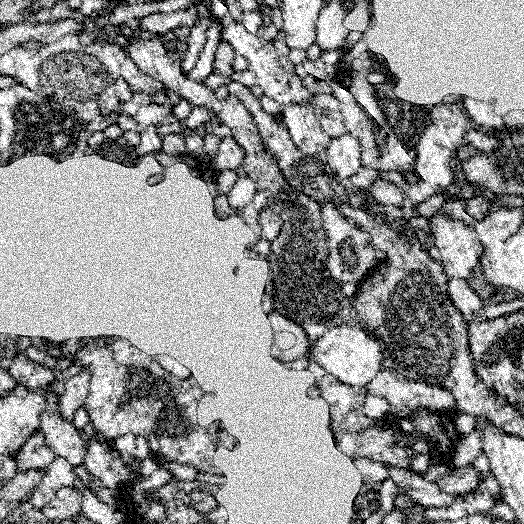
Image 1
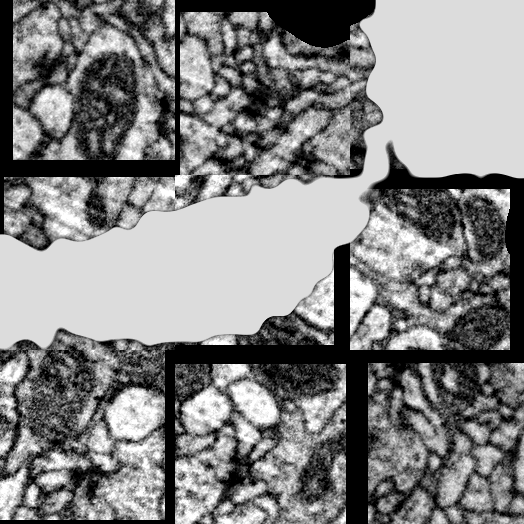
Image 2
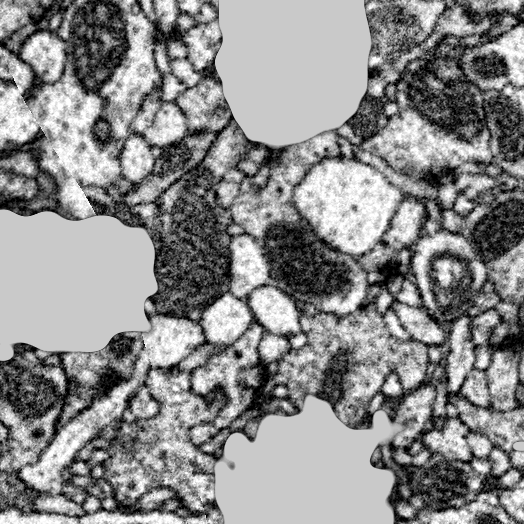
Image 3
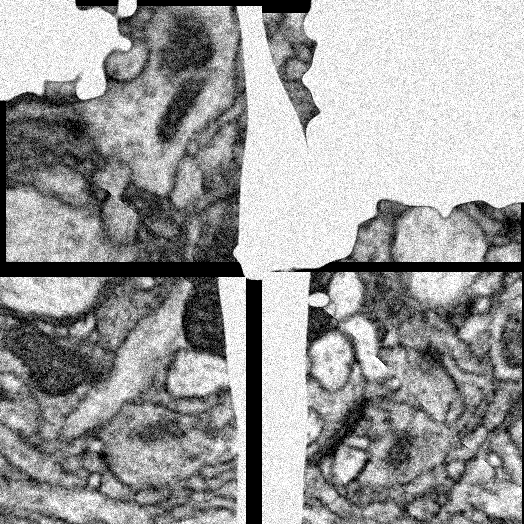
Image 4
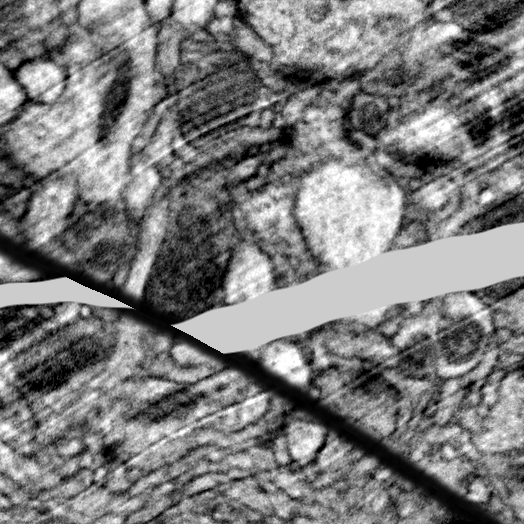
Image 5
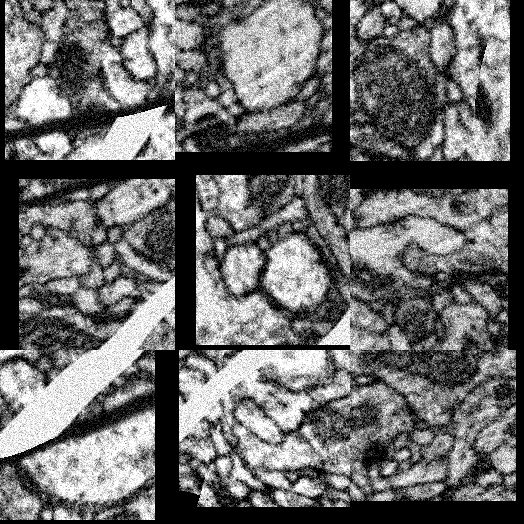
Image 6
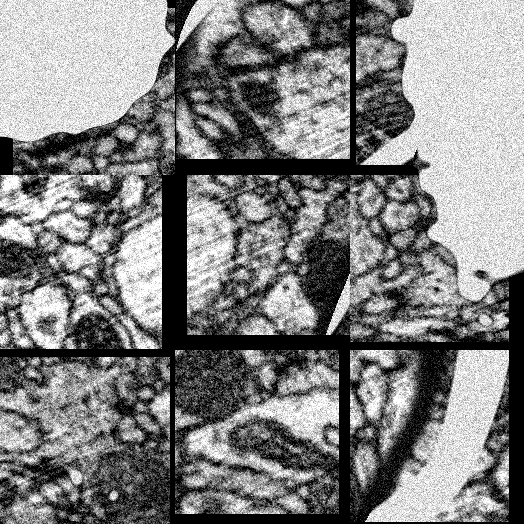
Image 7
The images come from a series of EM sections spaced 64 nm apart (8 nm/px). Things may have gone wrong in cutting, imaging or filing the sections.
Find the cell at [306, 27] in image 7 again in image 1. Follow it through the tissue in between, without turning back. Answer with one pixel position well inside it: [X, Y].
[459, 247]

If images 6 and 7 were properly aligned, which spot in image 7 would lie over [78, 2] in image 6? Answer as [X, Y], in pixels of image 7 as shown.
[339, 207]

